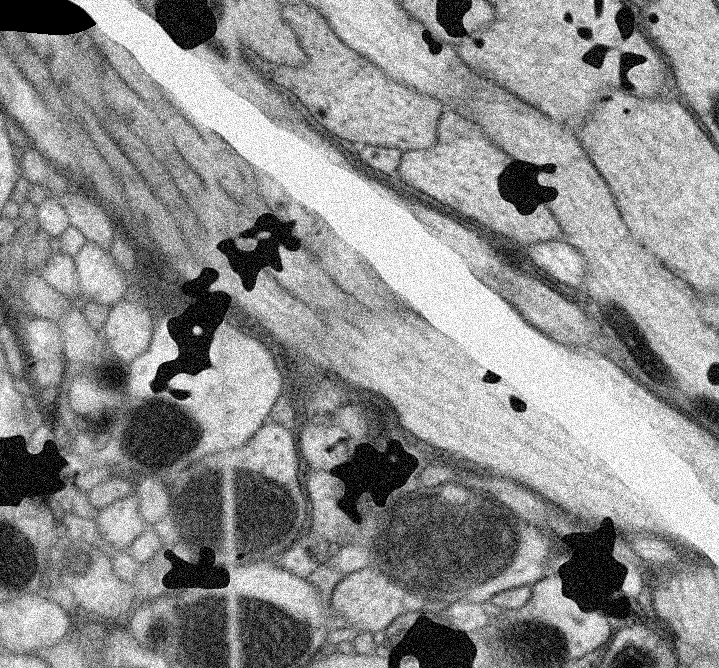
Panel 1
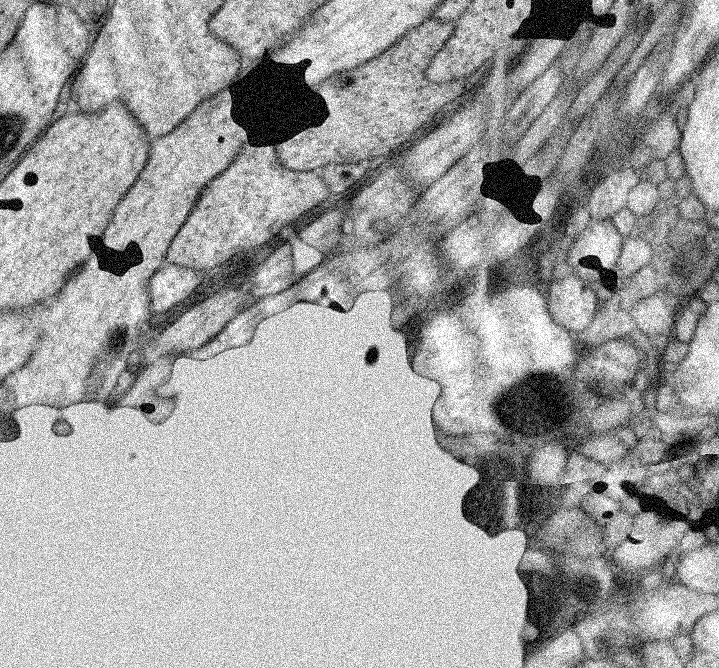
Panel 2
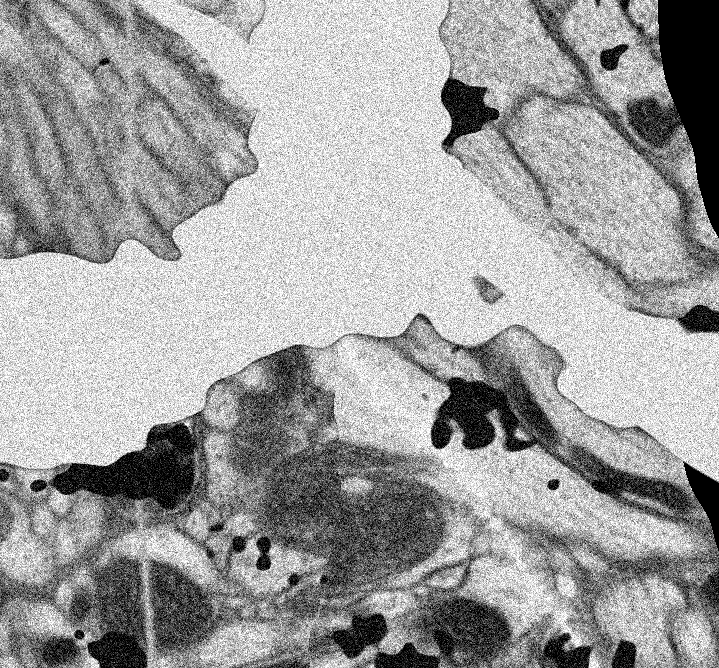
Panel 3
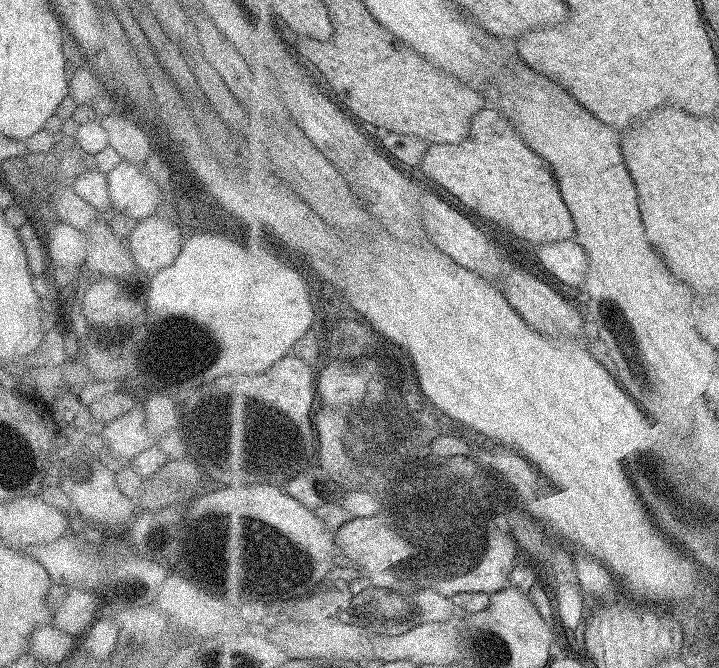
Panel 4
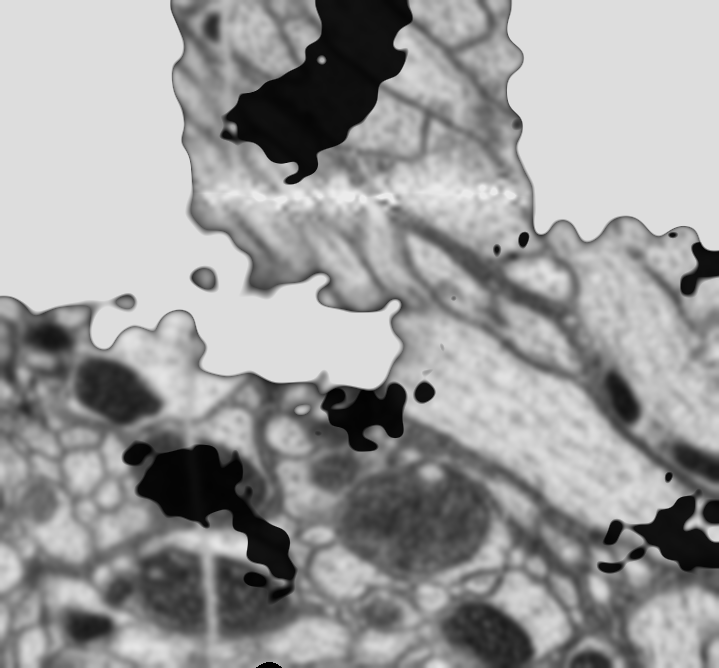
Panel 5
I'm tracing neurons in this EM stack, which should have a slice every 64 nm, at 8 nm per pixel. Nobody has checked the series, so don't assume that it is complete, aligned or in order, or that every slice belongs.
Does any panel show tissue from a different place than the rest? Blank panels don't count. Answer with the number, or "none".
none

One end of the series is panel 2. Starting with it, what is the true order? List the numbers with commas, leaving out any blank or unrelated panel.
2, 4, 1, 3, 5

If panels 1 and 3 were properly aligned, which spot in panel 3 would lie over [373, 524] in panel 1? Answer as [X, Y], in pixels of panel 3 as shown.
[263, 487]

